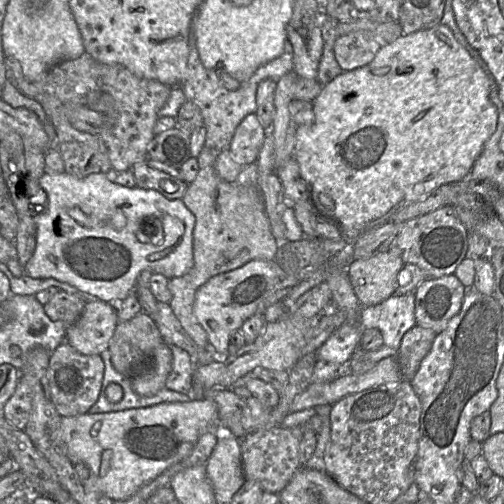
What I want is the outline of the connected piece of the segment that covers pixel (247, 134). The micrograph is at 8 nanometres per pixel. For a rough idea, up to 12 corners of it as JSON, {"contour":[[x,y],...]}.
{"contour":[[255,113],[237,126],[231,158],[256,162],[266,133]]}

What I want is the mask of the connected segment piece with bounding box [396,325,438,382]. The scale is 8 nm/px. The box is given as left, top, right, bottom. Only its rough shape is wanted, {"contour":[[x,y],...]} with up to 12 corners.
{"contour":[[419,325],[396,354],[403,379],[413,379],[437,335]]}

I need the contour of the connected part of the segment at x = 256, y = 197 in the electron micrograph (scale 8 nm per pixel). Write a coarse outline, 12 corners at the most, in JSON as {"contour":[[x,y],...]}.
{"contour":[[204,146],[183,203],[192,268],[169,279],[171,309],[210,348],[193,313],[211,277],[277,260],[260,188],[221,179]]}

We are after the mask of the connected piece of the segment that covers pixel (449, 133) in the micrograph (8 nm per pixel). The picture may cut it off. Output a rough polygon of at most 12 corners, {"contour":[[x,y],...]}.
{"contour":[[441,23],[344,71],[297,126],[349,245],[467,180],[496,79]]}

